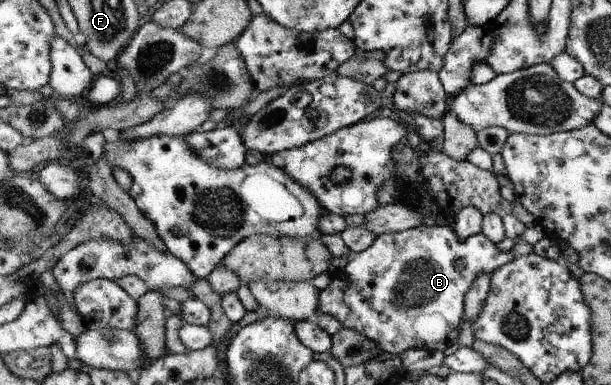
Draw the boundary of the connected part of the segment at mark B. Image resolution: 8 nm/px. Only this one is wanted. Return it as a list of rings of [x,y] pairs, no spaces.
[[[436,223],[431,226],[422,224],[421,226],[416,226],[401,232],[386,232],[377,236],[369,248],[357,252],[356,257],[348,262],[343,270],[338,270],[332,275],[329,286],[323,290],[319,290],[319,309],[317,314],[328,314],[329,316],[335,317],[344,328],[357,331],[364,337],[374,340],[383,356],[400,355],[403,351],[412,348],[427,349],[430,351],[440,350],[443,352],[448,345],[457,342],[457,337],[459,336],[463,321],[466,317],[465,295],[468,293],[468,290],[471,289],[472,282],[475,282],[475,279],[480,274],[491,274],[494,270],[498,270],[499,267],[510,263],[514,258],[515,254],[512,250],[498,250],[496,244],[492,243],[484,234],[480,233],[464,239],[454,231],[451,225],[441,226]]]

